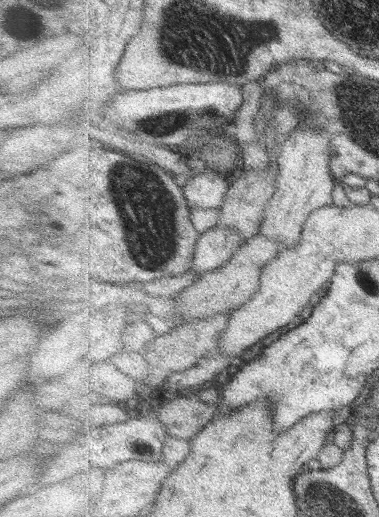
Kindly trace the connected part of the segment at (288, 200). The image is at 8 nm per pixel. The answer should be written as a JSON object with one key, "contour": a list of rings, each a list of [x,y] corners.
{"contour":[[[301,126],[289,136],[289,141],[280,147],[278,155],[278,190],[268,205],[263,219],[261,235],[276,239],[284,245],[284,249],[295,247],[300,244],[304,235],[305,226],[308,225],[312,213],[318,209],[333,204],[333,189],[340,182],[332,172],[332,157],[334,149],[331,137],[319,128]]]}

